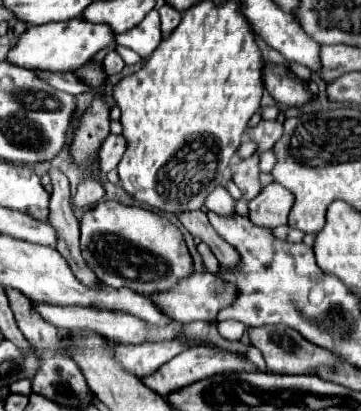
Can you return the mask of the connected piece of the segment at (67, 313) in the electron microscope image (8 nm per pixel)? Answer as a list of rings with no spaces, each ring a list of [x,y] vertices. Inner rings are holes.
[[[33,303],[33,305],[43,315],[43,319],[49,321],[51,325],[55,325],[57,329],[63,329],[63,331],[91,329],[101,335],[107,335],[111,341],[117,341],[117,343],[137,345],[137,343],[145,343],[145,341],[167,341],[167,339],[177,337],[183,329],[183,323],[179,323],[179,321],[173,321],[167,327],[155,329],[155,327],[143,325],[143,321],[139,321],[137,317],[131,317],[125,313],[115,313],[115,311],[101,311],[101,309],[93,309],[93,307],[59,307],[59,305],[45,305],[45,303]]]

